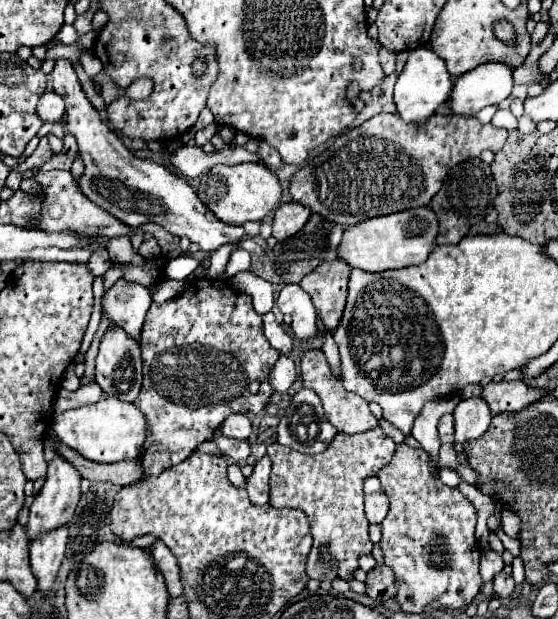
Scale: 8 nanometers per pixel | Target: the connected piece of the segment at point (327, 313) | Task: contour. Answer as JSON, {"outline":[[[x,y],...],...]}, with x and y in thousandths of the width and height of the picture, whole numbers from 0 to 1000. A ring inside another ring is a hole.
{"outline":[[[597,420],[579,423],[536,456],[536,462],[557,478],[557,488],[575,507],[582,530],[593,536],[604,530],[604,520],[611,520],[611,507],[618,501],[625,443],[629,433],[618,423]]]}

